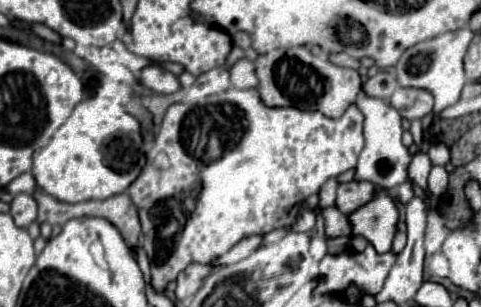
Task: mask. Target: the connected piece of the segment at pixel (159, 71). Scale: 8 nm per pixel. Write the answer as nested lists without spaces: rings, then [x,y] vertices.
[[[146,65],[140,71],[140,81],[142,85],[146,85],[150,91],[154,93],[174,93],[180,89],[180,81],[176,75],[172,75],[170,71],[166,71],[164,67],[158,65]]]

